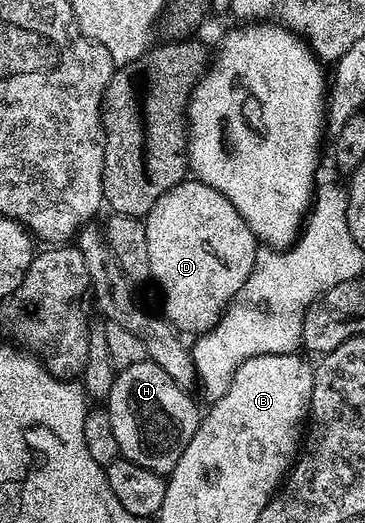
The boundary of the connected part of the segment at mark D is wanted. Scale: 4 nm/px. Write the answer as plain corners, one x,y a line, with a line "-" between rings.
185,178
177,186
170,188
145,217
147,229
145,238
149,242
149,266
151,280
159,283
159,292
163,295
162,315
180,333
202,334
208,332
223,317
223,312
231,305
231,300
245,286
253,270
257,251
257,241
253,230
237,214
237,206
225,198
213,186
203,184
194,178

